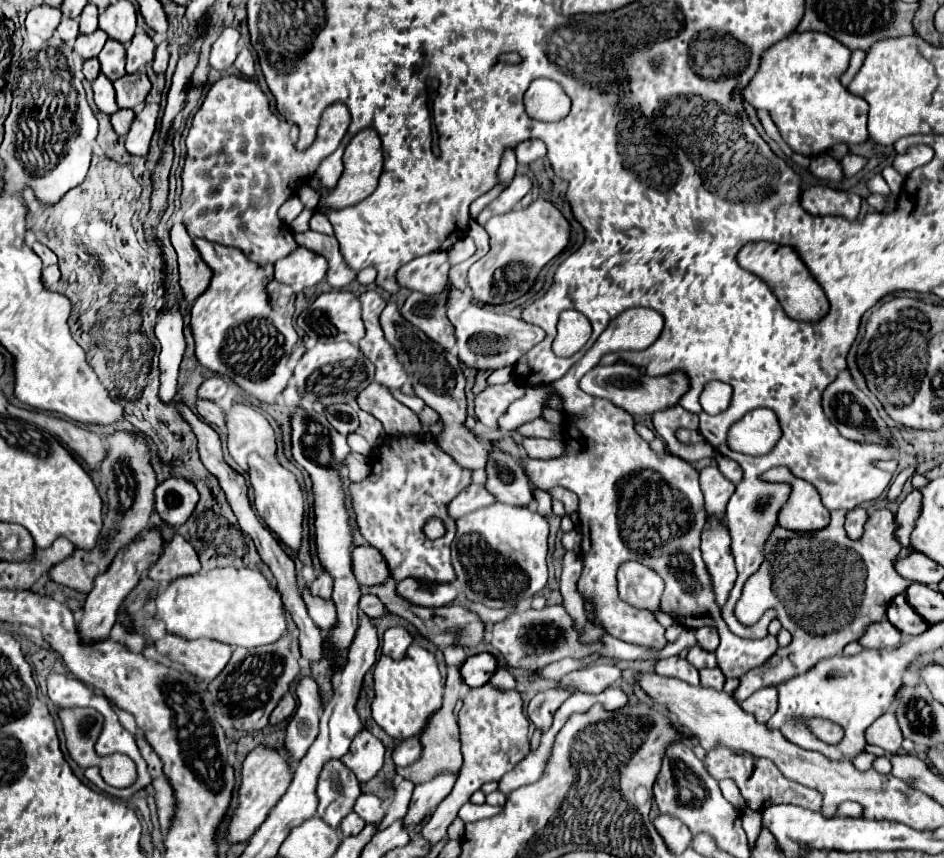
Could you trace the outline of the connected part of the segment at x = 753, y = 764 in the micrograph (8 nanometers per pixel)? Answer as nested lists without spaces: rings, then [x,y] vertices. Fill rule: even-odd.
[[[718,747],[706,755],[704,765],[706,765],[708,773],[718,781],[724,777],[730,777],[738,785],[748,807],[754,811],[762,811],[764,807],[774,805],[774,803],[792,803],[792,805],[800,805],[800,807],[806,807],[812,811],[820,811],[820,807],[822,807],[822,797],[816,789],[810,789],[810,787],[804,787],[800,783],[786,779],[770,759],[752,757],[748,753],[736,753],[736,751]]]

